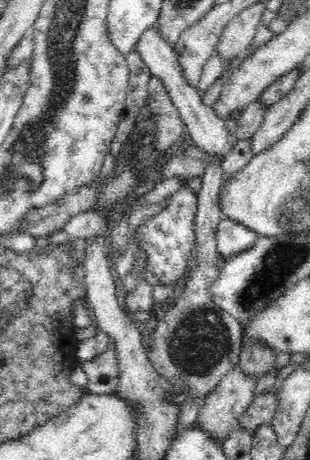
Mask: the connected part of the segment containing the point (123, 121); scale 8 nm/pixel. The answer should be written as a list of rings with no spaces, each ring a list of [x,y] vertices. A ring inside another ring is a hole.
[[[137,49],[129,52],[125,57],[129,70],[129,90],[127,92],[124,112],[119,118],[119,126],[113,142],[111,142],[110,152],[114,157],[123,149],[128,136],[135,128],[135,120],[139,117],[139,112],[147,102],[151,71],[141,60]]]

